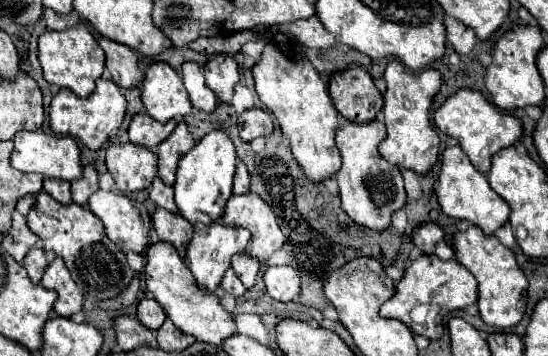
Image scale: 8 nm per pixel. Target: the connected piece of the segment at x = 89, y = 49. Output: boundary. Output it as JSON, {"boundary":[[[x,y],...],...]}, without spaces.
{"boundary":[[[85,24],[65,28],[59,32],[45,32],[39,36],[39,62],[43,68],[43,78],[49,84],[59,88],[67,88],[77,96],[89,96],[95,90],[95,80],[103,74],[105,68],[105,54],[103,48],[97,44],[95,36],[89,32]]]}

